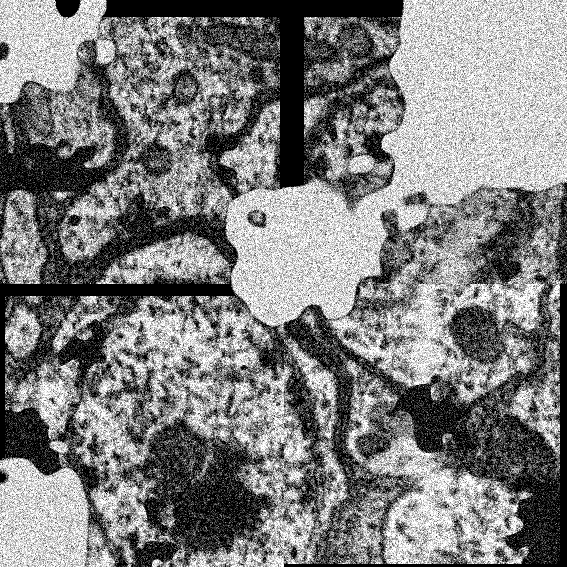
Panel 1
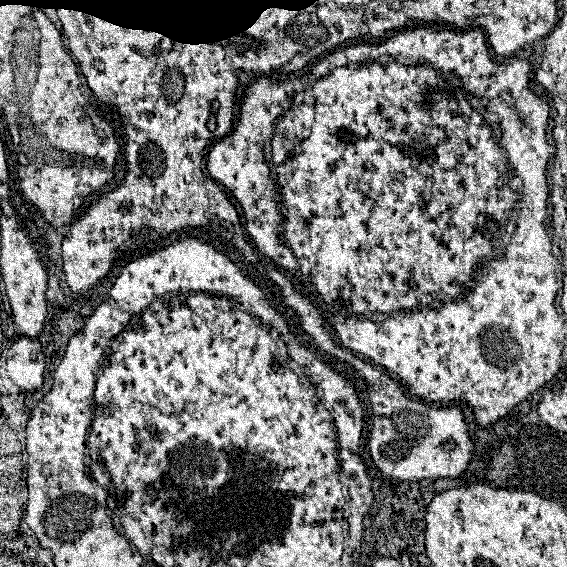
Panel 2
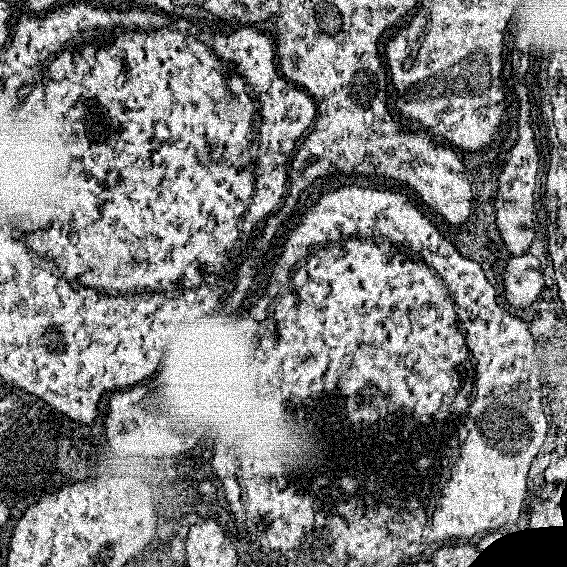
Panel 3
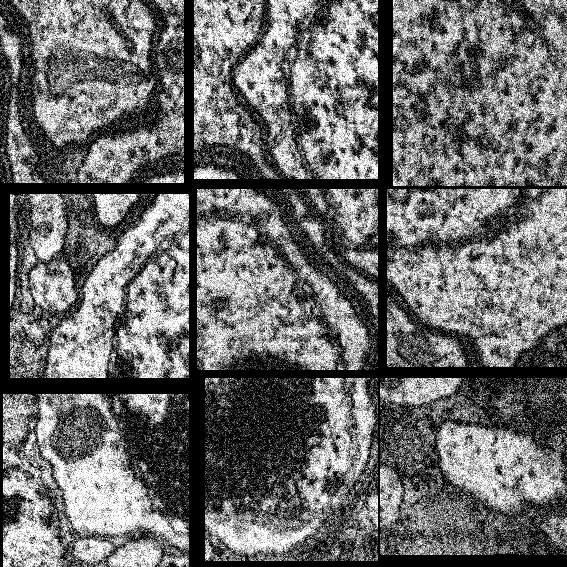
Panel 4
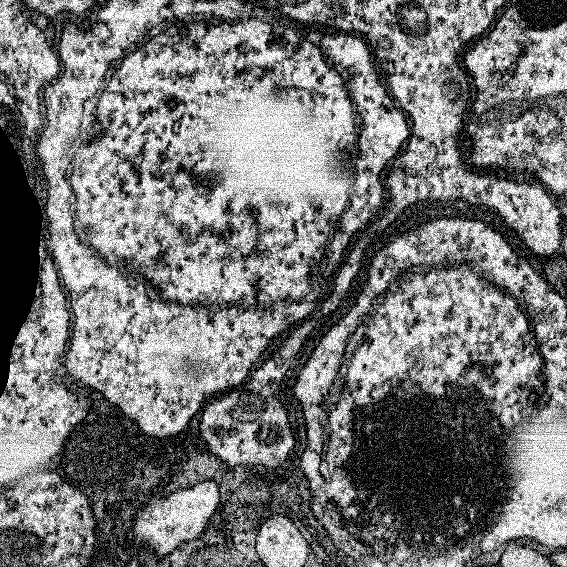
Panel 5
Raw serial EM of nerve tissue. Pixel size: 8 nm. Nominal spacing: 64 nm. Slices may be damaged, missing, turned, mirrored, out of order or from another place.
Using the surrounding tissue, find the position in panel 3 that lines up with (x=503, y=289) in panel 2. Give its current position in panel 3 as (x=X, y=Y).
(x=40, y=281)

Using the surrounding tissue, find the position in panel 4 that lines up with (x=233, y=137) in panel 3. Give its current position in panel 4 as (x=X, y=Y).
(x=320, y=93)

